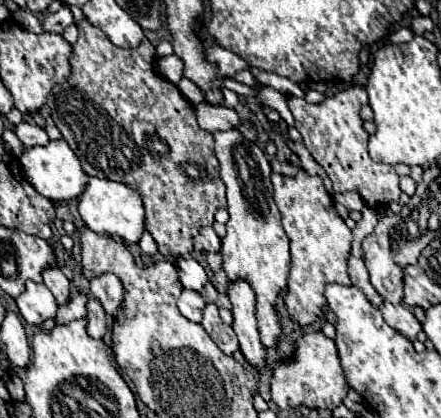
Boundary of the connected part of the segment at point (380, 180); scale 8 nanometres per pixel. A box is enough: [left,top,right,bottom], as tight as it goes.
[288,86,400,210]

